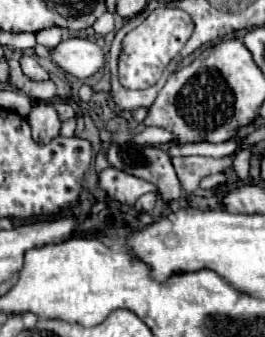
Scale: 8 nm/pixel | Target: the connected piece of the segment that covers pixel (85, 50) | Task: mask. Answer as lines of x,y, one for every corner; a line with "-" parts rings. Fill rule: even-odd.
67,39
51,49
51,59
65,73
77,79
87,79
105,63
105,49
91,39

